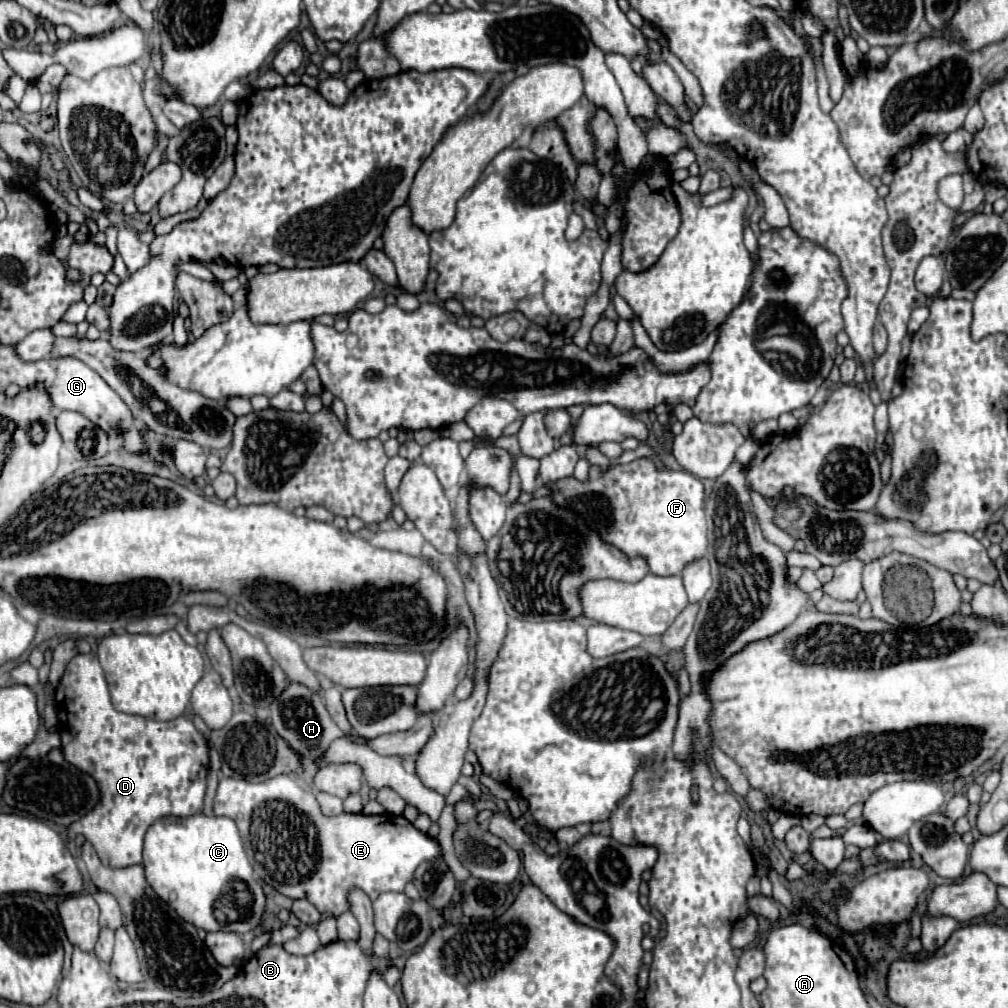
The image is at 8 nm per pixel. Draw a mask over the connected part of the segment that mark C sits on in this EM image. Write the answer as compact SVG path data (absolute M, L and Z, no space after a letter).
M162 817L144 837L144 873L148 885L184 921L206 931L248 933L260 925L266 897L254 879L238 827L228 817Z

